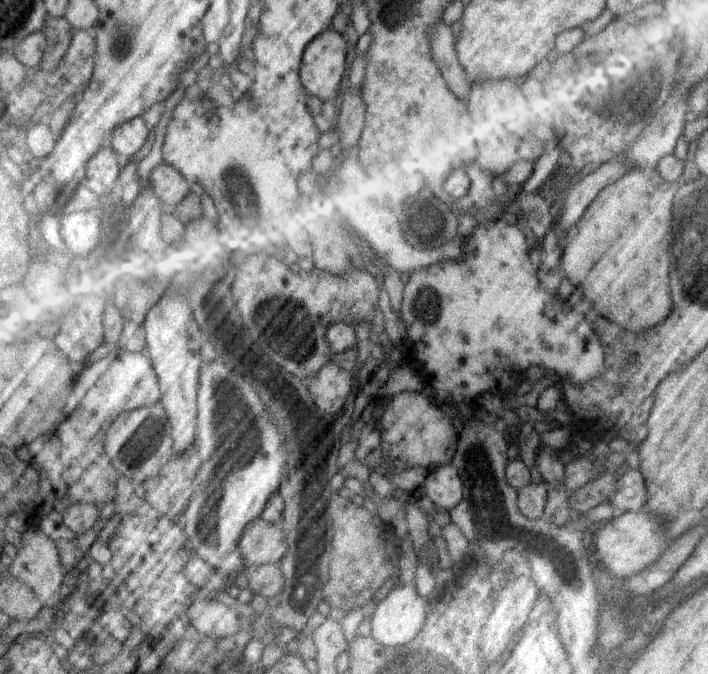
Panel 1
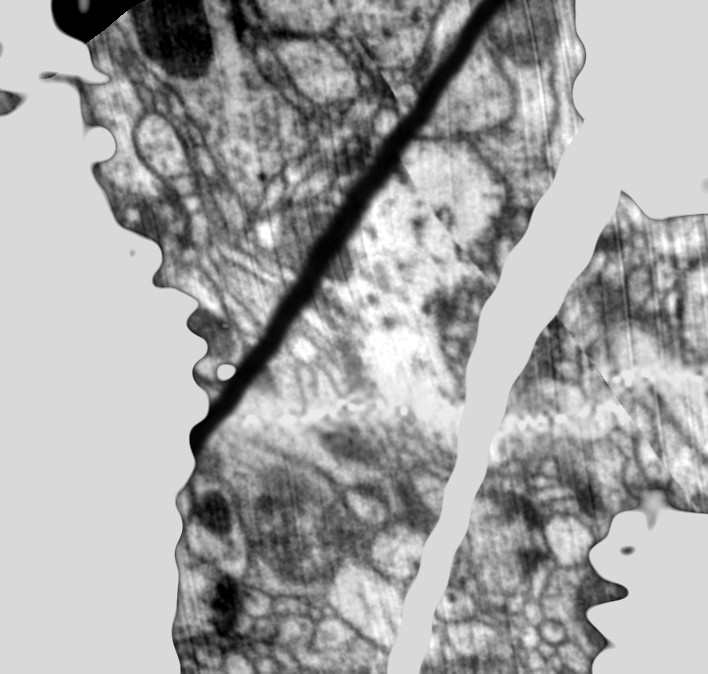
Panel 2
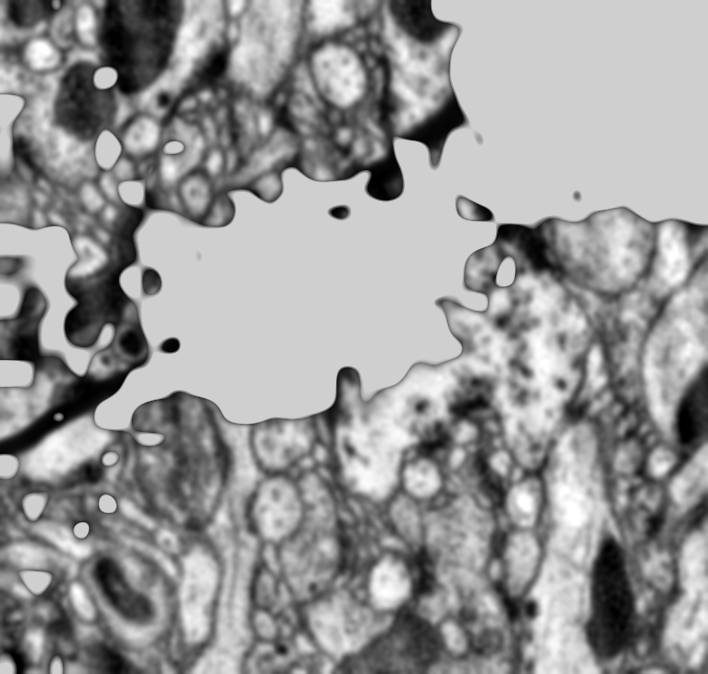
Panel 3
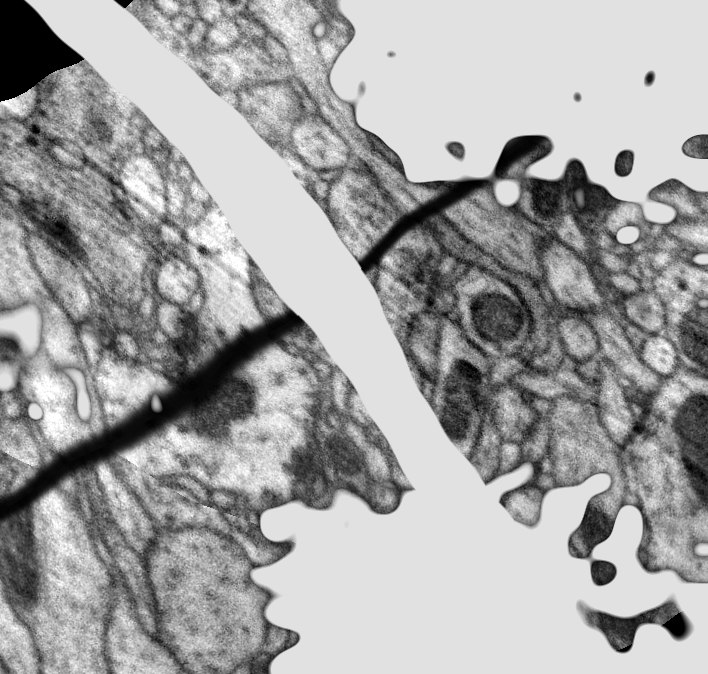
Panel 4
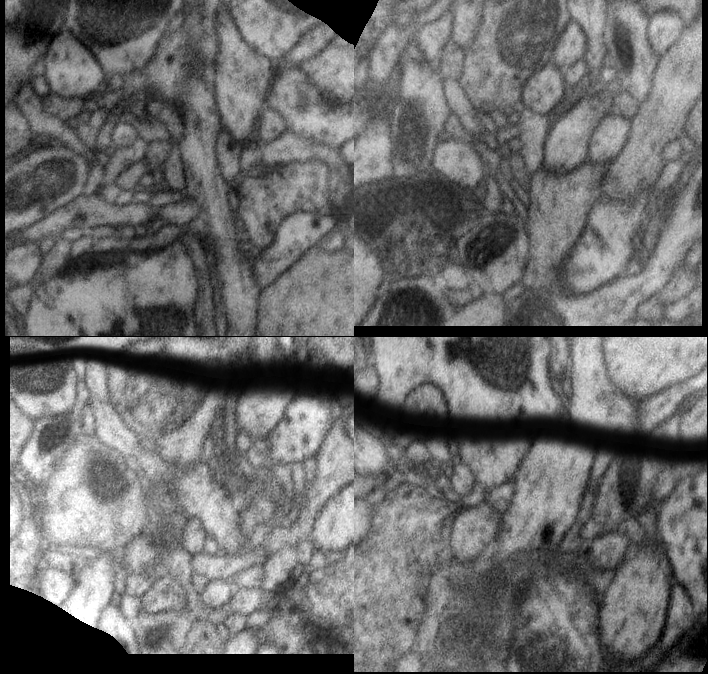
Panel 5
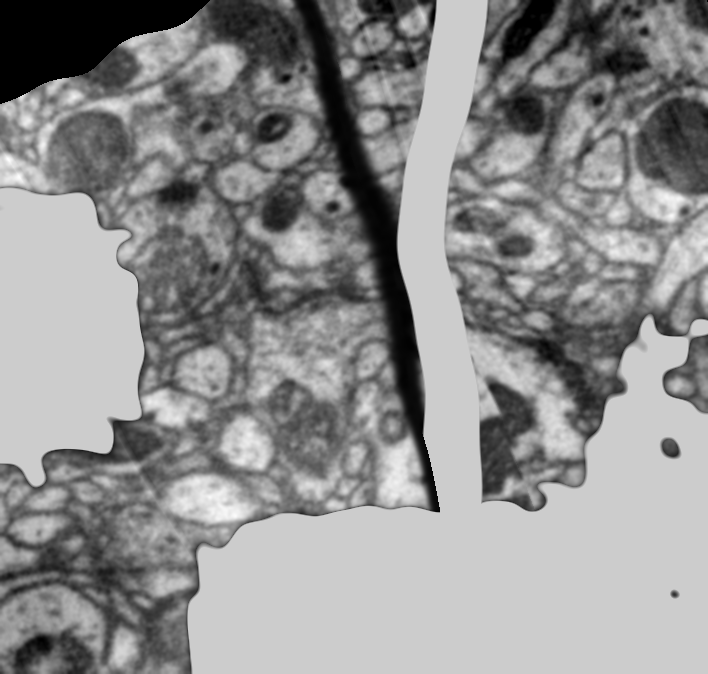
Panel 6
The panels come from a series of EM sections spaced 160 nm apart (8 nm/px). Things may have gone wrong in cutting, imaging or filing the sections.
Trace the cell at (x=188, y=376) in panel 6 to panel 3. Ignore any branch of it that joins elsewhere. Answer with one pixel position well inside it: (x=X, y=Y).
(x=279, y=510)

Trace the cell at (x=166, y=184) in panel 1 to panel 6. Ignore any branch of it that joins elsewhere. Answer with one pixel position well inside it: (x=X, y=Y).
(x=369, y=123)

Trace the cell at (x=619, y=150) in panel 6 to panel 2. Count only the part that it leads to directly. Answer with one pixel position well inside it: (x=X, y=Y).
(x=159, y=143)

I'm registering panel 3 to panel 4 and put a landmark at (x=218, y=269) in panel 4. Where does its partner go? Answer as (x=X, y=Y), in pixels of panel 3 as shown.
(x=368, y=455)

